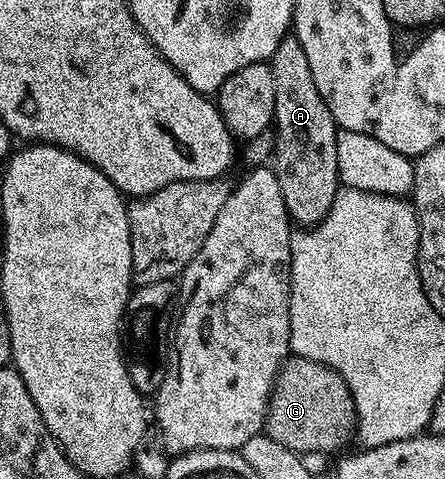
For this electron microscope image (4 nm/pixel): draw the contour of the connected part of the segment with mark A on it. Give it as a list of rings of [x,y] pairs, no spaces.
[[[289,33],[274,49],[270,60],[274,73],[274,134],[276,150],[274,152],[274,170],[278,177],[278,189],[282,189],[282,197],[286,201],[288,218],[297,226],[315,226],[330,213],[330,205],[334,205],[336,192],[341,190],[338,173],[338,130],[330,109],[326,109],[326,101],[322,101],[322,93],[318,93],[318,85],[314,85],[314,76],[310,73],[310,65],[306,62],[306,52],[298,45],[295,34]]]

